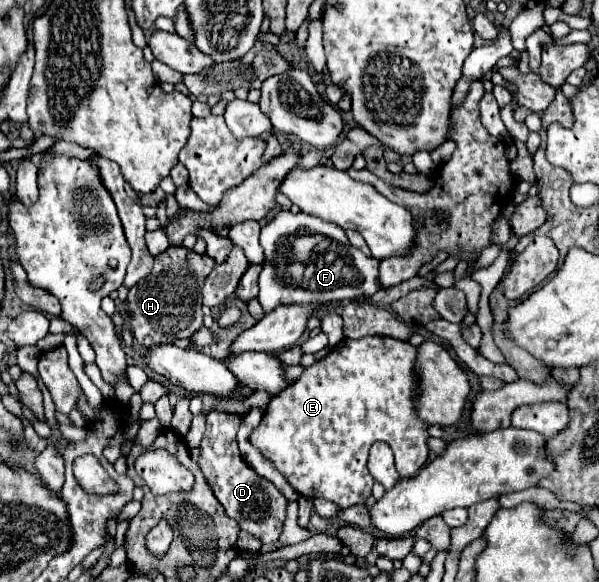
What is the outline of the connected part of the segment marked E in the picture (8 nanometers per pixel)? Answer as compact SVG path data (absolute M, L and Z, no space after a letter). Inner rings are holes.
M368 336L368 338L362 338L362 340L342 340L340 344L334 346L334 350L330 350L330 354L318 362L314 362L312 366L308 366L302 376L290 384L288 388L284 388L280 394L272 396L268 408L266 408L266 414L260 422L260 426L254 430L252 434L252 446L258 448L262 452L262 456L266 460L270 460L276 470L290 482L290 486L300 494L300 496L306 496L306 498L326 498L326 500L332 500L336 502L340 508L348 508L348 506L356 506L356 504L364 504L366 498L372 494L372 476L368 472L368 450L374 442L382 440L386 442L390 448L394 448L394 458L396 458L396 470L400 474L400 478L410 478L414 476L428 460L428 444L426 440L430 438L428 432L426 432L426 424L418 420L418 416L414 414L414 404L412 404L412 388L414 388L414 374L412 374L412 364L414 364L414 358L416 358L416 348L408 342L402 342L402 340L396 340L396 338L388 338L388 336Z

